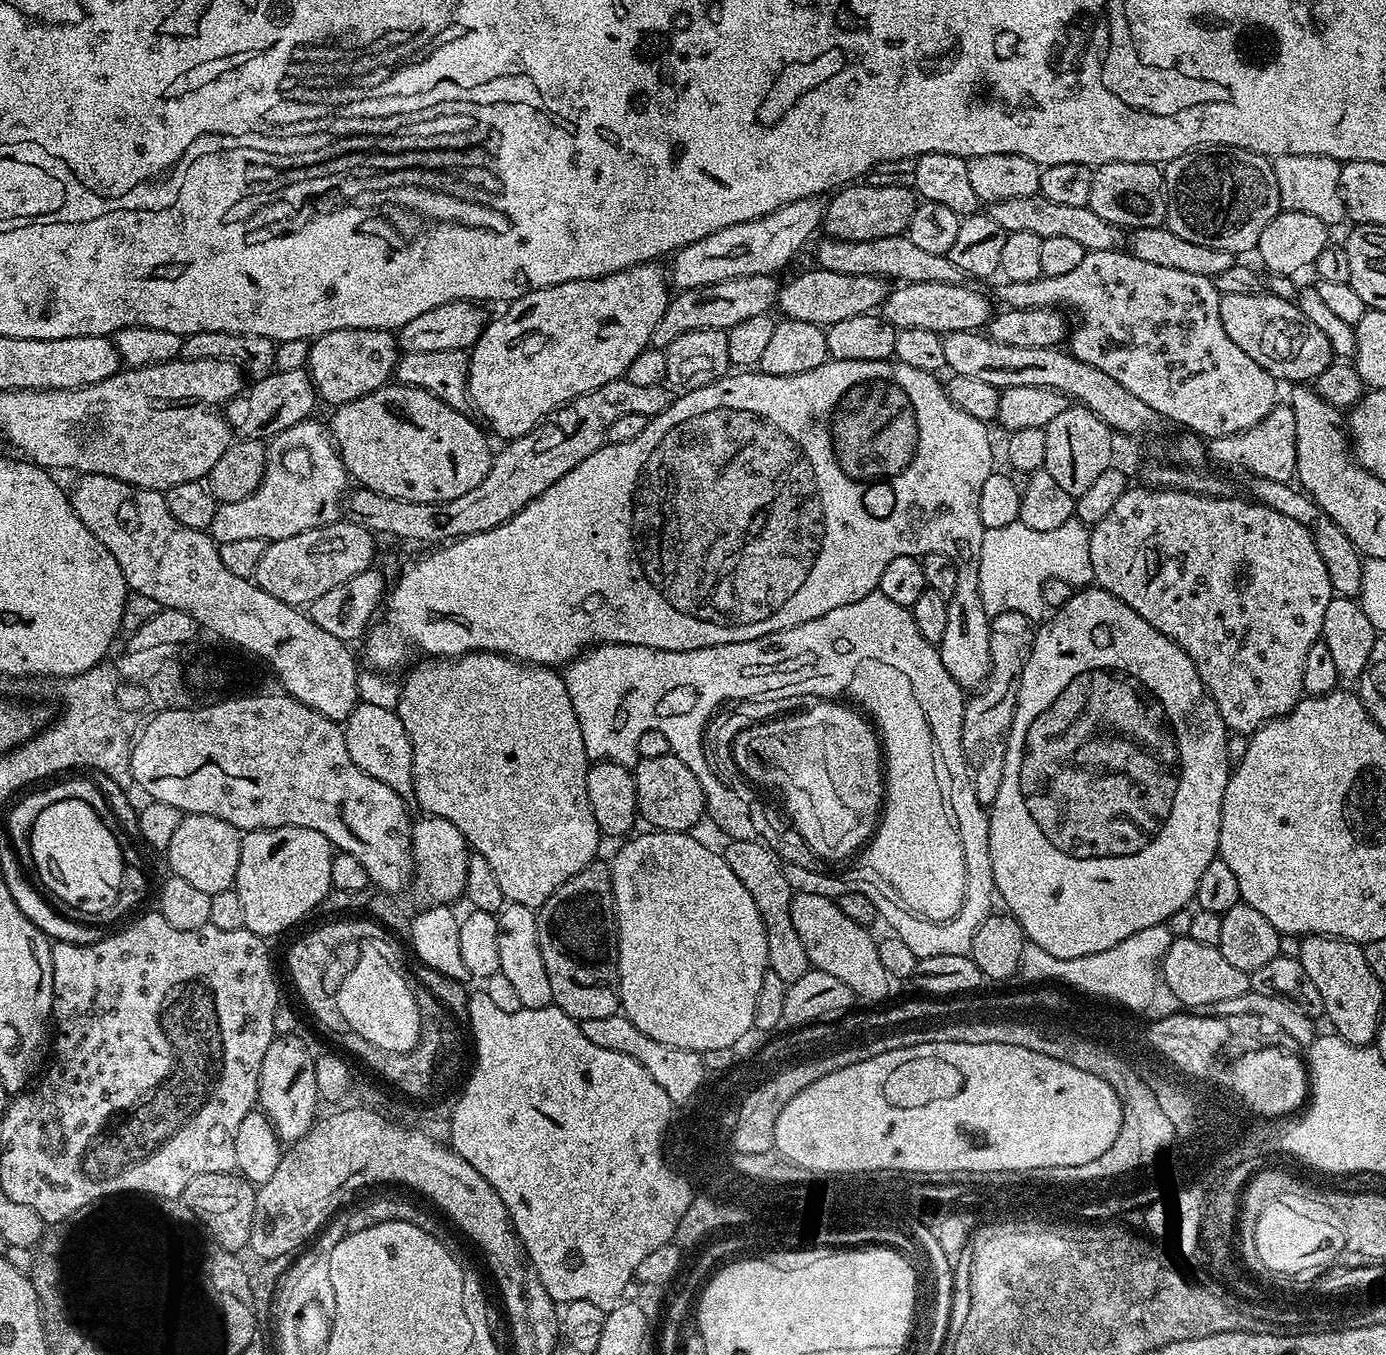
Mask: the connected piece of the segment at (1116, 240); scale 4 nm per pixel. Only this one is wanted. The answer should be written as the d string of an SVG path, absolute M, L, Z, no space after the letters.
M1039 194L1030 198L1004 199L1002 202L989 205L986 213L1006 233L1036 234L1041 239L1052 237L1073 239L1074 242L1081 243L1085 251L1118 250L1126 242L1123 229L1117 227L1116 224L1106 222L1104 218L1099 218L1098 214L1095 214L1088 206L1059 205Z

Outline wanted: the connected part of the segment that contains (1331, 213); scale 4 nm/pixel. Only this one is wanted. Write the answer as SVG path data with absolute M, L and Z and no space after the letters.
M1290 154L1272 160L1274 178L1278 178L1278 198L1285 212L1311 214L1324 224L1345 223L1344 196L1340 192L1341 161L1318 154Z

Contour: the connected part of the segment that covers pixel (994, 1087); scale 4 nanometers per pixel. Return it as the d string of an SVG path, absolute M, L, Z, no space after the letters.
M947 1042L935 1045L914 1045L899 1048L898 1050L890 1050L886 1054L878 1054L874 1058L866 1058L865 1060L853 1059L844 1070L837 1070L834 1074L828 1074L826 1077L819 1079L816 1082L807 1086L806 1090L800 1096L795 1096L792 1104L785 1108L784 1115L780 1117L779 1127L774 1128L773 1142L775 1151L781 1152L785 1156L789 1165L804 1166L806 1168L820 1169L857 1169L857 1168L915 1168L922 1171L930 1171L931 1169L953 1169L953 1170L972 1170L982 1171L983 1169L1001 1169L1003 1171L1018 1171L1018 1170L1033 1170L1042 1166L1083 1166L1088 1162L1092 1162L1100 1155L1105 1155L1110 1150L1115 1136L1119 1132L1120 1126L1120 1100L1116 1096L1114 1089L1107 1084L1103 1077L1098 1074L1092 1074L1086 1070L1080 1070L1078 1066L1074 1066L1070 1062L1062 1062L1058 1058L1050 1058L1046 1054L1038 1054L1038 1050L1026 1050L1026 1046L1006 1046L1002 1042Z

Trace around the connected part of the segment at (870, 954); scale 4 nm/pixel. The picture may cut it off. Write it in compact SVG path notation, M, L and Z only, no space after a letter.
M795 893L790 902L790 919L794 922L794 930L798 930L798 939L806 946L806 958L815 971L825 972L838 978L838 982L850 986L853 997L864 1000L884 1000L888 996L890 977L886 974L886 966L878 959L877 937L872 937L867 927L857 924L839 909L837 901L822 894Z

